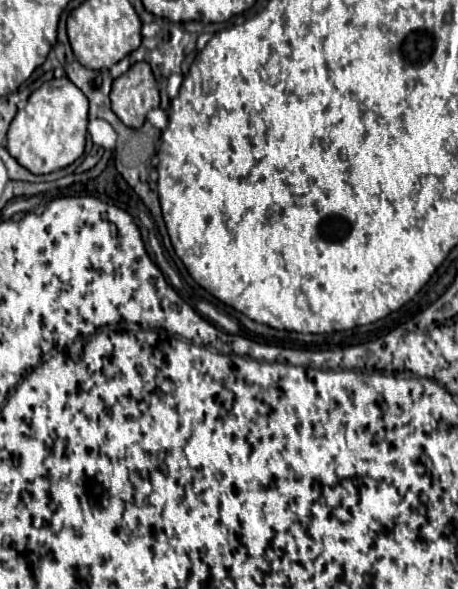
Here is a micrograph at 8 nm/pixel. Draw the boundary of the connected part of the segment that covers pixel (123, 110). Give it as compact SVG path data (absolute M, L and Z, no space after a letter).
M146 61L134 63L124 75L112 83L112 111L128 127L142 127L150 109L160 105L156 79Z

